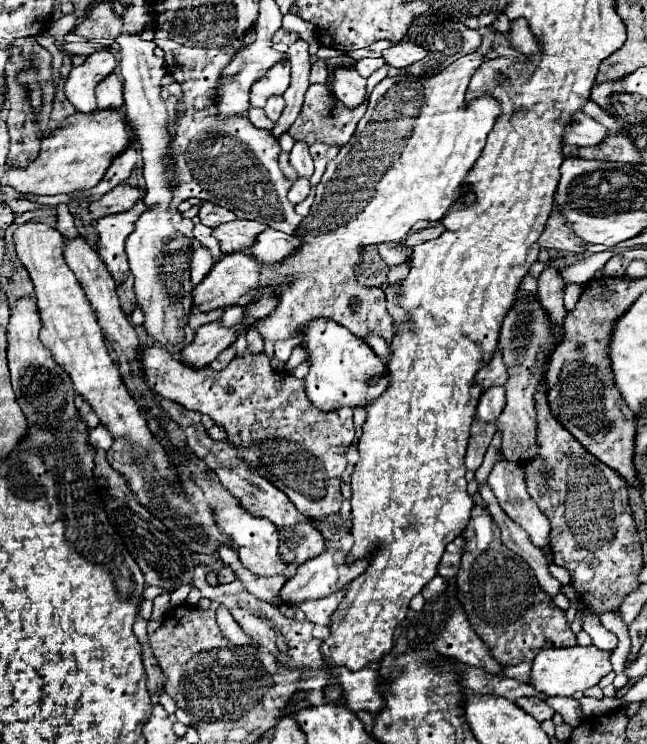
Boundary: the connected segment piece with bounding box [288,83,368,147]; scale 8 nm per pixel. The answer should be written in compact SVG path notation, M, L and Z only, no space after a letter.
M314 83L308 87L306 99L302 105L302 113L298 115L298 121L294 121L294 125L290 125L288 133L294 141L306 141L306 145L312 145L314 141L322 141L326 145L342 147L354 135L358 121L366 113L366 103L368 101L364 101L358 109L346 109L346 105L342 105L342 101L338 101L338 97L334 97L334 93L328 89L326 83Z

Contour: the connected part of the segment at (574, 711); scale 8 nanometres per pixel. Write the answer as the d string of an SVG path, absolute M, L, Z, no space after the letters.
M548 697L546 703L550 707L554 707L564 717L564 723L568 723L570 727L578 727L582 723L580 703L576 699L572 699L572 697Z

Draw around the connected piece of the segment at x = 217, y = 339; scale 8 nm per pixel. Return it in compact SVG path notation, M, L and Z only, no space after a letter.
M220 321L202 325L196 331L192 343L180 351L180 361L194 369L202 369L210 365L222 349L230 347L230 343L236 339L236 331L238 327L226 329L220 325Z

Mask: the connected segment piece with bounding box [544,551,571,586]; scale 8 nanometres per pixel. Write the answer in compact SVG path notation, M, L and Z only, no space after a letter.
M544 551L544 555L546 555L546 559L549 565L549 572L551 573L551 575L555 577L560 583L563 583L563 586L568 585L569 582L571 582L568 570L556 565L553 562L550 552Z

